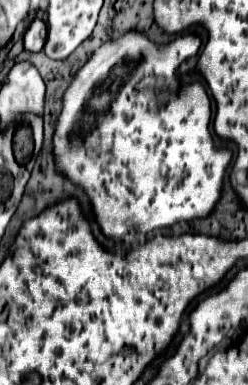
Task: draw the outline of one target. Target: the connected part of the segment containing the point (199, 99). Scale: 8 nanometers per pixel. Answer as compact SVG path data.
M129 32L95 50L63 94L63 112L53 136L57 170L87 190L95 218L109 238L125 238L129 232L145 234L175 222L205 218L219 200L231 152L215 148L211 142L209 96L201 84L189 84L181 90L169 88L179 86L177 68L195 56L199 46L201 40L193 34L177 36L167 46L155 46L145 34Z

